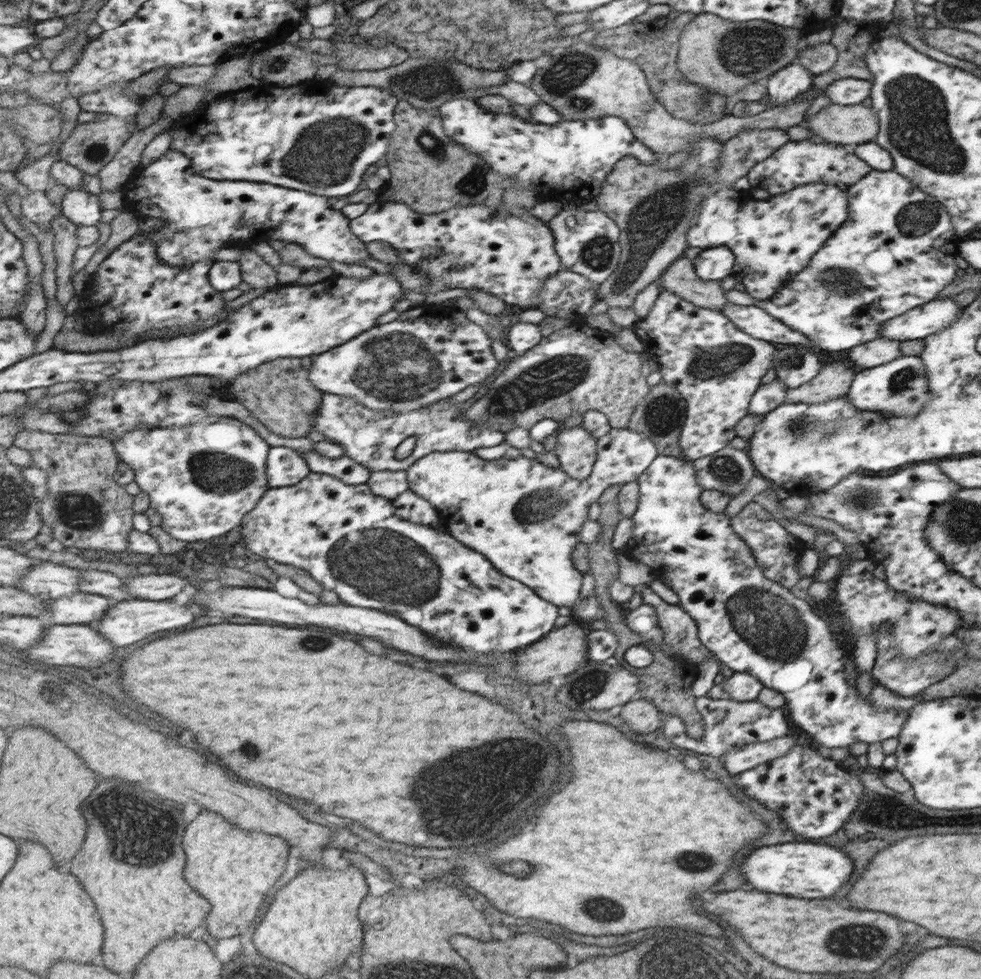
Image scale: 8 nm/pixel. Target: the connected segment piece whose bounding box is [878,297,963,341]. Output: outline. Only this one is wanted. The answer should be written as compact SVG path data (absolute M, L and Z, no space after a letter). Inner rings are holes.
M955 297L935 298L920 307L906 311L904 315L885 320L885 324L881 324L879 328L878 336L897 341L922 339L957 322L963 312L963 308L958 306Z

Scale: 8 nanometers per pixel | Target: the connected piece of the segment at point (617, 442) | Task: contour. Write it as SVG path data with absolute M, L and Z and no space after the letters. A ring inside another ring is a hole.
M610 428L610 429L609 429L609 431L608 431L608 432L607 432L607 433L606 433L606 434L605 434L605 435L603 435L603 436L601 436L601 437L600 437L600 438L599 438L599 439L598 439L598 440L597 440L597 442L596 442L596 462L595 462L595 463L594 463L594 464L593 464L593 465L592 465L592 470L591 470L591 473L590 473L590 474L589 474L589 475L588 475L588 478L582 478L582 479L581 479L581 480L575 480L575 479L574 479L574 478L572 478L572 477L571 477L571 476L569 476L569 475L568 475L568 473L565 473L565 472L563 472L563 471L562 471L562 470L561 470L561 469L559 469L559 468L557 468L557 469L553 469L553 468L550 468L550 467L549 467L549 466L546 466L546 465L545 465L545 464L541 464L541 462L538 462L538 461L537 461L537 460L536 460L536 459L530 459L530 460L529 460L529 458L525 458L525 457L523 457L523 456L522 456L522 457L521 457L521 458L517 458L517 459L500 459L500 460L491 460L491 461L487 461L487 460L484 460L484 459L483 459L483 458L480 458L480 456L477 456L477 453L472 453L472 452L463 452L463 451L453 451L453 452L433 452L433 453L431 453L431 454L428 454L428 455L427 455L427 456L424 456L424 458L423 458L423 459L420 459L420 460L417 460L417 463L416 463L416 464L413 464L413 467L412 467L412 468L409 468L409 470L408 470L408 481L409 481L409 488L410 488L410 489L411 489L411 490L412 490L412 491L413 491L413 492L416 492L416 493L417 493L417 494L418 494L418 495L419 495L419 496L422 496L422 497L425 497L425 498L426 498L426 499L427 499L427 500L429 500L429 502L431 502L431 504L433 504L433 506L434 506L434 507L435 507L435 508L437 508L437 510L438 510L438 511L439 511L439 512L440 512L440 520L441 520L441 521L442 521L442 524L444 524L444 528L446 528L446 530L448 530L448 533L449 533L449 534L450 534L450 535L453 535L453 536L454 536L454 537L455 537L455 538L456 538L456 539L457 539L457 540L460 540L460 541L461 541L461 542L462 542L462 543L463 543L463 544L465 544L465 545L467 545L467 546L468 546L468 547L469 547L469 548L472 548L472 549L473 549L473 550L476 550L476 551L477 551L477 552L480 552L480 553L481 553L481 554L484 554L484 555L485 555L485 556L486 556L486 557L487 557L487 558L488 558L488 559L489 559L489 560L490 560L490 561L491 561L491 562L492 562L492 563L493 563L493 564L494 564L494 565L496 565L496 567L497 567L497 568L498 568L498 569L500 569L500 571L501 571L501 572L504 572L504 573L505 573L505 574L506 574L506 575L507 575L507 576L510 576L510 577L513 577L513 578L514 578L514 579L515 579L515 580L519 580L519 581L521 581L521 582L522 582L522 583L523 583L523 584L527 584L527 585L529 585L529 588L532 588L532 589L533 589L533 590L534 590L534 591L535 591L535 592L536 592L536 593L539 593L539 594L540 594L540 595L541 595L541 596L542 596L542 597L544 597L544 599L545 599L545 600L548 600L548 601L549 601L549 602L550 602L550 603L551 603L551 604L554 604L554 605L557 605L557 606L558 606L558 607L560 607L560 606L564 606L564 607L570 607L570 608L572 608L572 607L573 607L573 606L574 606L574 604L575 604L575 602L576 602L576 601L577 601L577 600L578 600L578 599L579 599L579 596L580 596L580 588L581 588L581 586L583 586L583 574L582 574L582 573L580 573L580 572L579 572L579 571L578 571L578 570L575 570L575 568L573 568L573 563L572 563L572 562L571 562L571 551L572 551L572 550L573 550L573 546L575 546L575 544L577 544L577 528L579 528L579 526L581 526L581 522L583 522L583 520L585 520L585 510L587 510L587 506L589 506L589 504L591 504L591 502L595 502L595 498L599 498L599 496L601 496L601 492L603 492L603 490L605 490L605 488L609 488L609 486L615 486L615 484L627 484L627 483L628 483L628 482L631 482L631 481L632 481L632 480L636 480L636 479L637 479L637 478L638 478L638 477L639 477L639 476L640 476L640 475L641 475L641 474L643 474L643 472L644 472L644 471L645 471L645 470L647 470L647 469L648 469L648 468L649 468L649 467L650 467L650 466L651 466L651 465L652 465L652 461L653 461L653 460L654 460L654 459L656 459L656 456L657 456L657 451L656 451L656 447L655 447L655 442L653 442L653 441L652 441L652 440L649 440L649 439L648 439L648 438L647 438L647 437L645 437L645 436L643 436L643 435L642 435L642 434L641 434L641 433L638 433L638 432L635 432L635 431L632 431L632 430L629 430L629 429L628 429L628 428ZM563 518L565 518L565 520L567 520L567 518L569 518L569 520L571 520L571 526L569 526L569 528L555 528L555 524L559 524L559 522L561 522L561 520L563 520Z

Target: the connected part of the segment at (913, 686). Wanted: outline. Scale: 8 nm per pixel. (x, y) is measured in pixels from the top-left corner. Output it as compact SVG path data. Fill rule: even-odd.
M881 624L876 632L876 658L873 662L871 674L877 684L887 688L892 693L900 697L913 697L927 686L936 684L942 678L945 678L953 667L951 665L943 665L943 661L947 661L947 655L939 655L938 652L930 652L929 655L917 659L917 661L909 661L903 659L896 654L896 650L892 648L892 638L890 638L890 624Z

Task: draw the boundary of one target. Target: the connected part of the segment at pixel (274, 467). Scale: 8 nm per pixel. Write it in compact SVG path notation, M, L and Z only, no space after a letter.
M276 446L268 456L267 482L270 488L299 484L312 473L305 455L293 448Z

